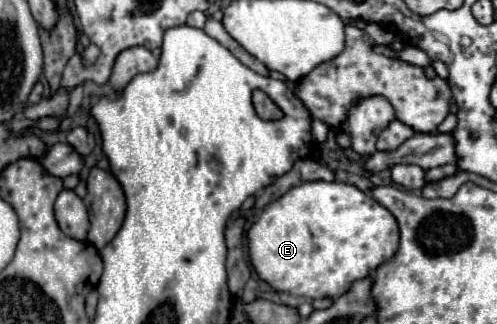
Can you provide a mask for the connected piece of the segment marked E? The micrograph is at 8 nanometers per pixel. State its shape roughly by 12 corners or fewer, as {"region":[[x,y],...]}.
{"region":[[310,181],[248,231],[262,281],[338,297],[400,243],[392,213]]}

